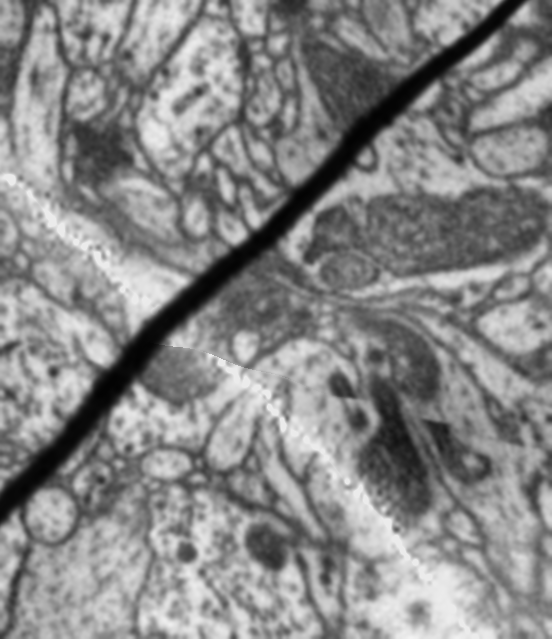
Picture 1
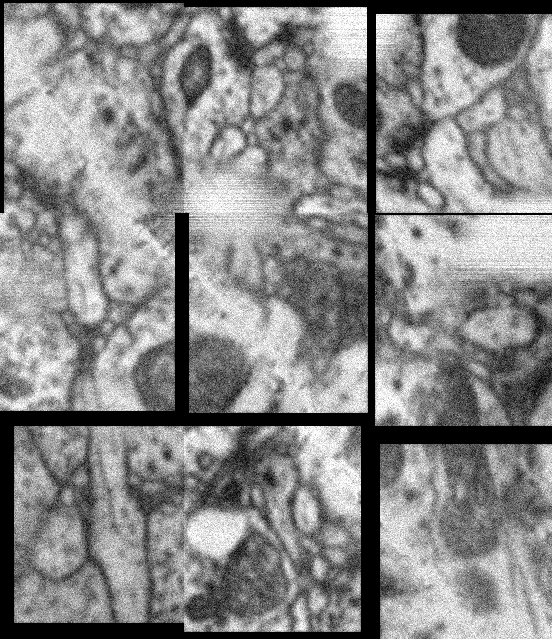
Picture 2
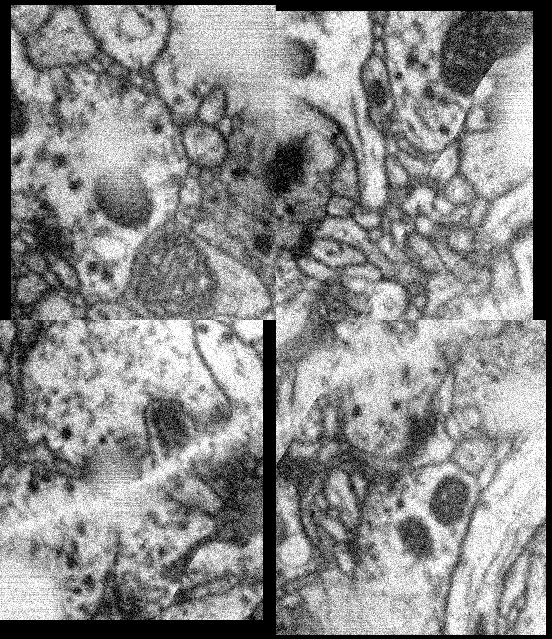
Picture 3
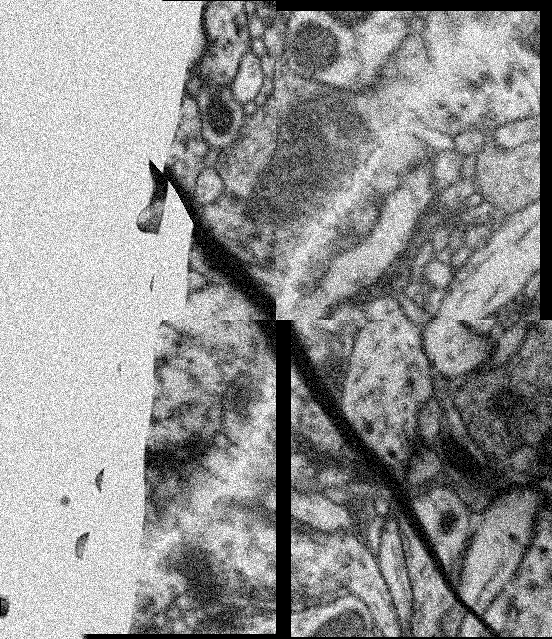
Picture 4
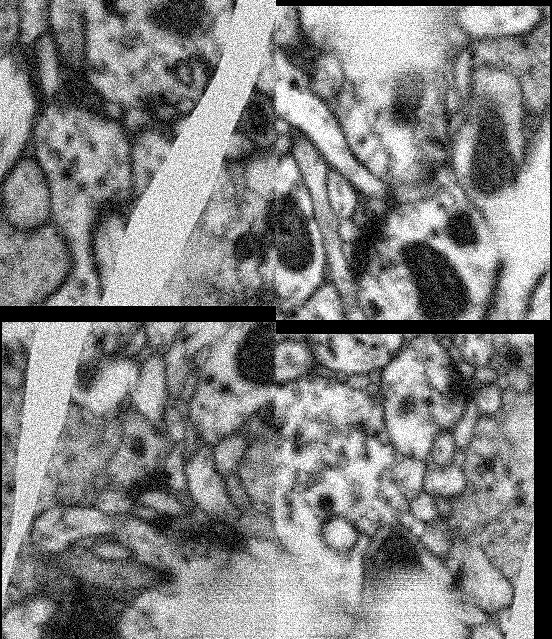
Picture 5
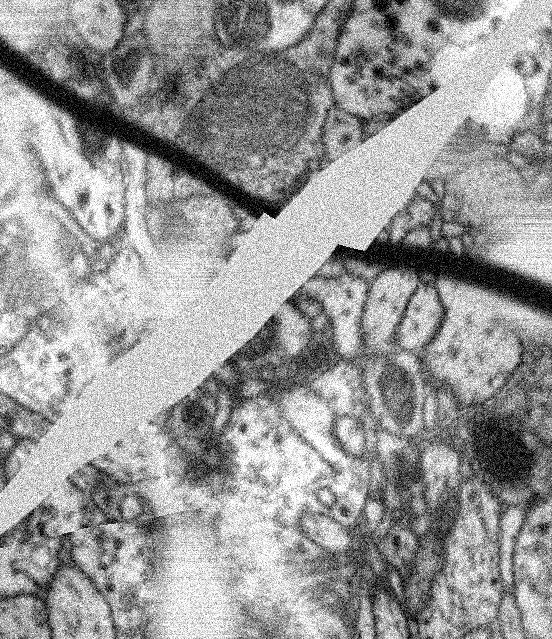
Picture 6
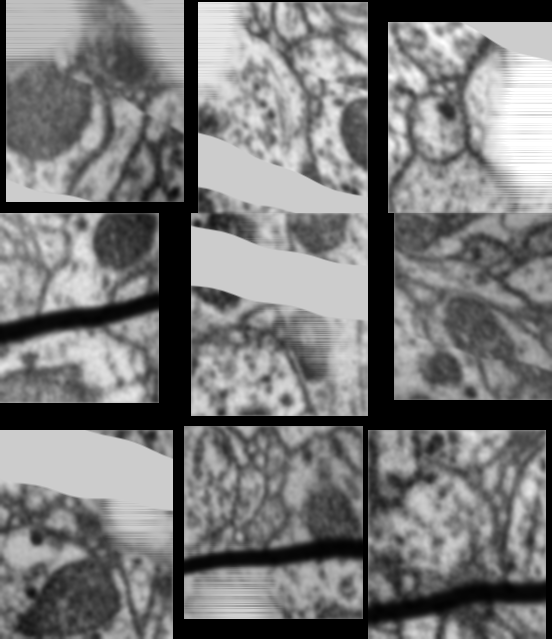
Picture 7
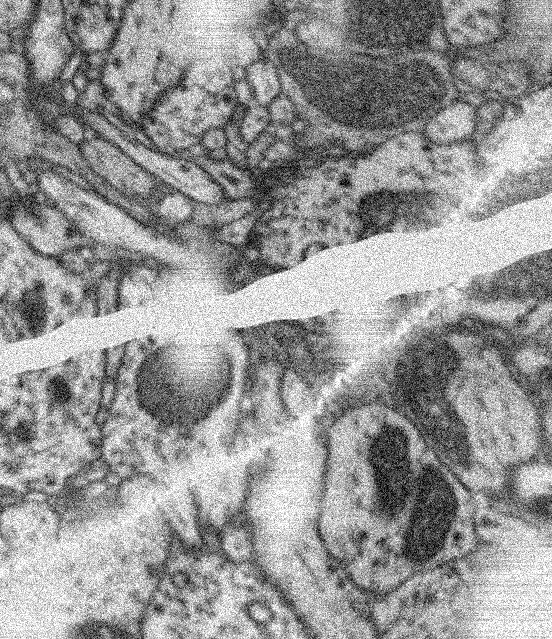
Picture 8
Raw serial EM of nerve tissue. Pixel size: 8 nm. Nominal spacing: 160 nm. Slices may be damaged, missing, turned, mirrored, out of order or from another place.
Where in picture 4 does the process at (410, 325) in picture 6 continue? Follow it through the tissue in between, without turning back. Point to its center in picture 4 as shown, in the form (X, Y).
(450, 346)

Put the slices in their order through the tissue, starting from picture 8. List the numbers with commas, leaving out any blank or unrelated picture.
8, 1, 7, 2, 5, 3, 4, 6

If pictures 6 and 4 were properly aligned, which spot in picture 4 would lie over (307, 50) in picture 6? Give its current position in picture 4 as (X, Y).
(372, 76)

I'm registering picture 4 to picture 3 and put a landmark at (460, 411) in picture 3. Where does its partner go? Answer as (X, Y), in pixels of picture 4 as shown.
(459, 443)

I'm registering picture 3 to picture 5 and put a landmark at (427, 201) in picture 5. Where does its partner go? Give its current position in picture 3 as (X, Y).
(422, 483)

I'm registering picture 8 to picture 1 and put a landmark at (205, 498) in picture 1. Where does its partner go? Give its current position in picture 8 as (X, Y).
(202, 525)

